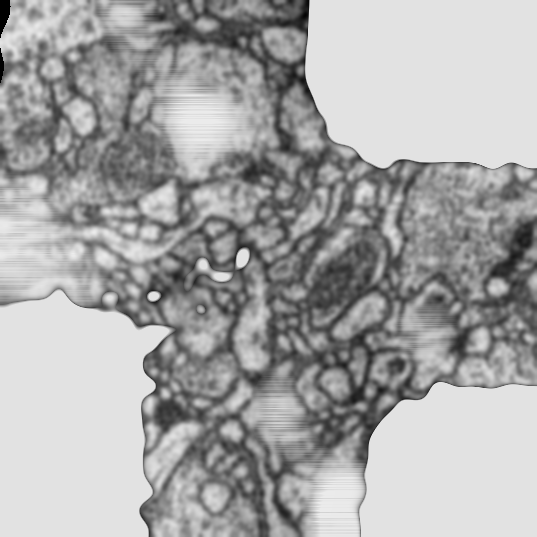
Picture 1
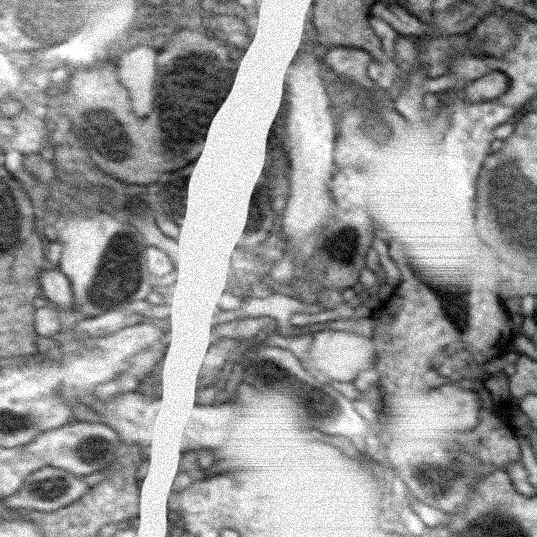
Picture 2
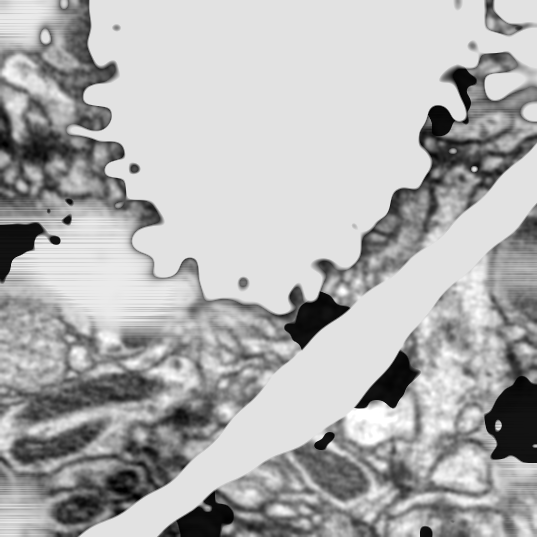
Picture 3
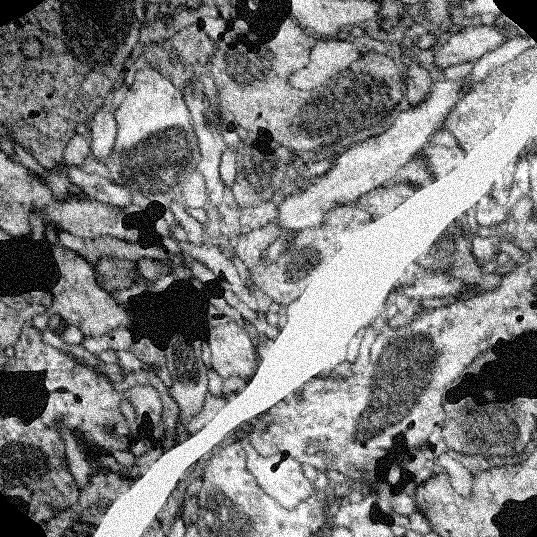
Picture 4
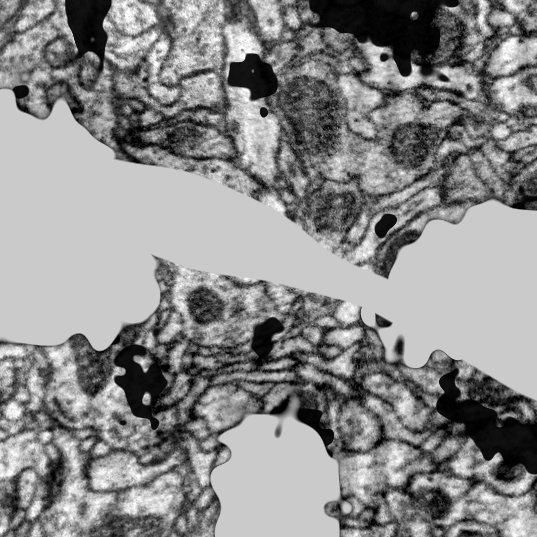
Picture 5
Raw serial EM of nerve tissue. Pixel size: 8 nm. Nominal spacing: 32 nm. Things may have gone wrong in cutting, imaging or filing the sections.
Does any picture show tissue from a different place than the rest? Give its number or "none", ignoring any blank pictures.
1

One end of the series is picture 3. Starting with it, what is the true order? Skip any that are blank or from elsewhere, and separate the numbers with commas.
3, 2, 4, 5

